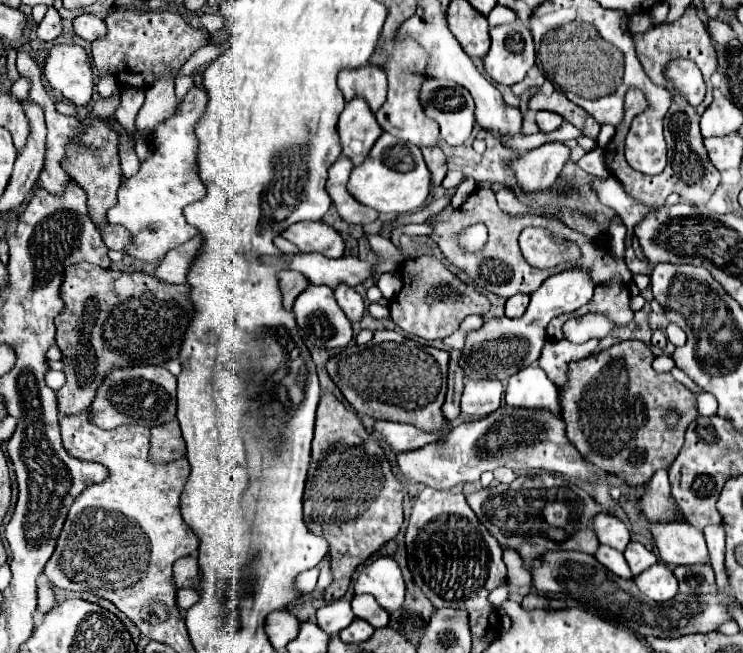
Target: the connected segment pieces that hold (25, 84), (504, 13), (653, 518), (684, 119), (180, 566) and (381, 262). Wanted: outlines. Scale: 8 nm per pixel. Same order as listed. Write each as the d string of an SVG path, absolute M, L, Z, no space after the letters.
M19 77L15 83L13 83L13 87L11 87L11 97L15 99L15 101L23 101L27 95L29 95L29 81L25 81L25 77Z
M497 5L491 13L489 13L489 17L487 17L487 21L489 21L489 27L497 27L497 25L509 25L509 23L513 23L517 19L517 15L511 11L511 9L505 9L503 5Z
M659 469L647 483L647 491L641 497L641 511L651 523L679 521L683 519L671 497L671 487L667 479L667 469Z
M629 89L624 106L623 117L627 117L627 123L623 119L617 125L617 133L615 133L613 141L609 141L609 145L605 147L605 165L607 165L609 173L615 179L619 179L619 183L625 187L629 197L633 197L635 201L639 201L647 207L663 205L667 195L671 195L671 193L679 193L683 201L693 203L693 205L703 203L719 185L719 171L709 161L705 145L703 145L703 137L701 137L701 131L699 131L699 119L701 119L699 109L689 107L689 103L683 97L677 97L677 93L673 95L673 105L669 107L669 111L665 115L665 137L667 137L667 147L669 147L669 161L667 161L667 167L663 169L663 173L651 177L651 175L645 175L645 173L631 169L629 163L625 161L625 157L623 157L623 147L625 147L625 139L630 129L631 119L637 113L647 109L647 101L645 101L645 97L639 89Z
M187 555L181 557L173 563L173 583L177 585L177 589L185 589L189 587L189 577L193 577L193 573L197 573L197 559Z
M365 234L365 237L371 246L371 250L377 256L375 281L378 280L381 274L395 270L403 263L404 258L390 239L381 238L379 235L367 234Z

